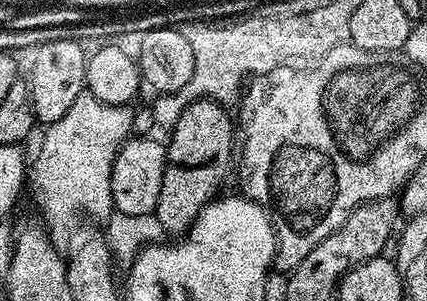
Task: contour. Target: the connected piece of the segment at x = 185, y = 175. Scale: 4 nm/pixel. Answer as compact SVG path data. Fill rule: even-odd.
M198 99L192 105L180 113L180 121L169 128L168 142L166 143L166 168L164 169L164 181L160 181L160 201L156 205L154 215L158 223L167 231L170 237L181 237L190 230L196 221L196 217L207 205L223 190L222 182L226 174L231 174L232 160L236 155L236 123L226 112L227 108L214 99Z

